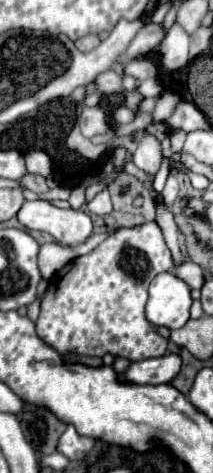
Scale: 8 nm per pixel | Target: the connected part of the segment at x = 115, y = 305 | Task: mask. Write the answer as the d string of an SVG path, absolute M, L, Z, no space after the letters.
M156 223L118 229L94 251L72 259L60 275L56 273L50 279L46 293L40 297L36 333L62 355L78 353L86 357L104 357L110 353L130 361L162 357L168 341L156 333L144 309L150 283L158 273L168 269L172 269L170 249Z

